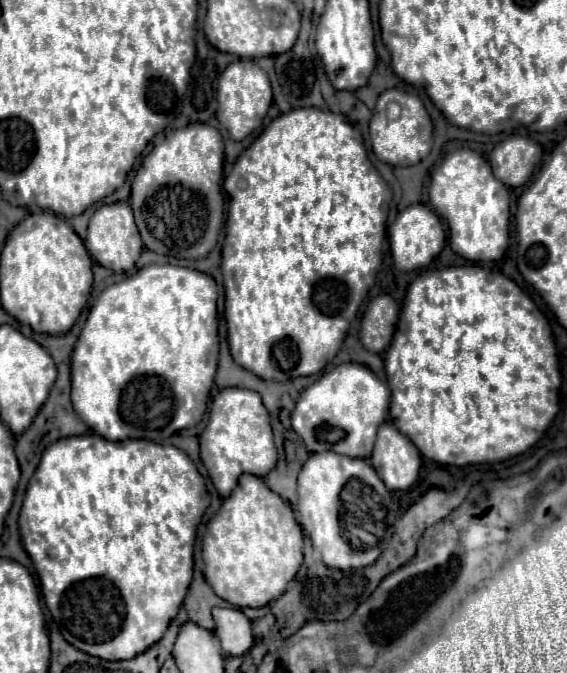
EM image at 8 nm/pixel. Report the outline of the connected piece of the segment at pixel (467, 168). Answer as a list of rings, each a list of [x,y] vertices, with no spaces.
[[[462,148],[442,160],[442,166],[432,172],[430,202],[448,222],[450,246],[456,254],[472,262],[492,262],[504,256],[508,248],[510,194],[508,188],[494,178],[490,164],[478,152]]]

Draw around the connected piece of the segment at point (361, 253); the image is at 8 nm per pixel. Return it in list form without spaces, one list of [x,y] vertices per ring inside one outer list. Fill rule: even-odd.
[[[296,108],[288,114],[274,118],[256,138],[252,148],[242,152],[224,180],[224,190],[228,192],[228,220],[226,220],[226,238],[222,246],[222,276],[226,291],[226,326],[228,326],[228,344],[232,358],[244,370],[260,376],[262,380],[286,382],[298,376],[310,376],[320,372],[340,350],[350,322],[356,318],[356,312],[362,300],[368,294],[368,288],[374,284],[376,272],[382,264],[382,242],[386,238],[386,216],[382,212],[386,182],[368,160],[362,134],[354,124],[348,124],[346,116],[334,114],[320,108]]]

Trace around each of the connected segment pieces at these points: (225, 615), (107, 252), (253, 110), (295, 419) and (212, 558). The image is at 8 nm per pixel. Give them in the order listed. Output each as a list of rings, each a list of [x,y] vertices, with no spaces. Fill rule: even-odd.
[[[214,608],[212,610],[216,628],[214,632],[218,634],[222,642],[222,650],[228,656],[242,656],[248,652],[254,644],[252,636],[252,626],[250,620],[236,608]]]
[[[114,202],[100,206],[88,224],[88,236],[84,240],[90,256],[102,264],[104,268],[110,268],[114,272],[128,272],[134,268],[136,260],[142,254],[142,238],[134,224],[132,208],[128,202]]]
[[[236,60],[220,74],[218,82],[218,122],[230,132],[230,138],[244,140],[264,120],[272,105],[272,88],[268,74],[254,60]]]
[[[346,362],[324,372],[320,380],[300,394],[292,412],[292,428],[300,434],[308,452],[332,450],[350,458],[368,458],[376,430],[388,416],[388,402],[390,388],[368,366]]]
[[[242,474],[234,492],[222,502],[218,514],[208,522],[206,538],[202,540],[204,578],[212,590],[226,602],[238,608],[260,608],[282,596],[288,582],[294,580],[302,564],[302,528],[294,520],[294,512],[286,500],[272,492],[266,482],[258,476]]]

